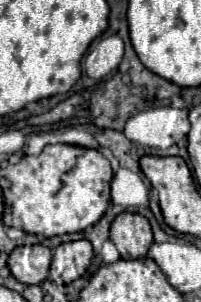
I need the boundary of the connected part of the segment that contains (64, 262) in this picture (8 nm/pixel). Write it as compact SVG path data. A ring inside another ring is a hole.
M86 239L62 243L54 249L52 269L58 273L58 277L62 277L64 283L72 283L86 273L86 269L90 267L92 255L94 255L92 243Z

